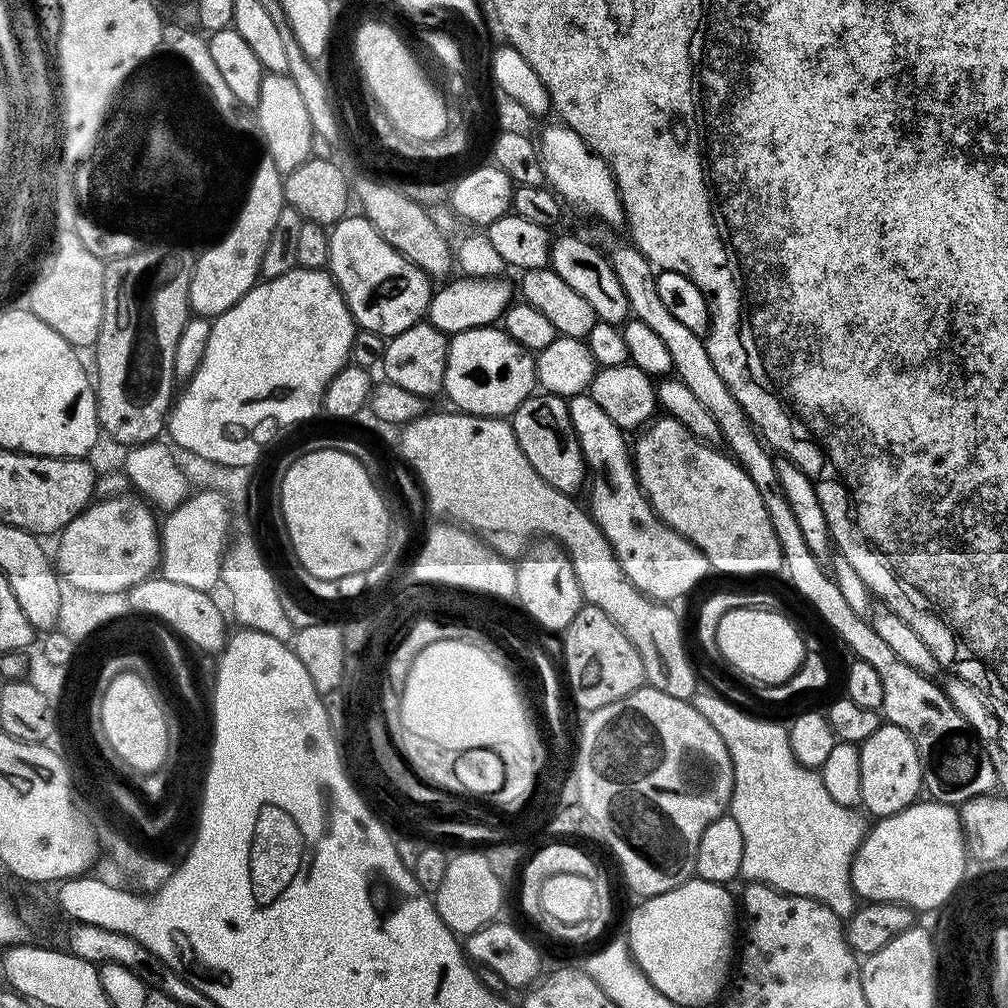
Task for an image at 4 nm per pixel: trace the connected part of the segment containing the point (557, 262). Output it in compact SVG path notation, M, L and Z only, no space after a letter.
M559 236L552 241L552 259L550 266L572 289L586 302L590 302L597 320L605 320L611 324L620 326L629 319L630 309L626 290L622 290L622 282L618 282L618 274L614 274L612 261L604 256L588 240L580 236Z

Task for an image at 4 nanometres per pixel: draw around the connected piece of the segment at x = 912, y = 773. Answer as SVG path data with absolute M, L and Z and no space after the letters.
M881 723L870 738L859 745L862 758L862 808L865 813L873 812L873 817L892 816L917 803L924 783L923 766L918 758L914 742L898 726Z

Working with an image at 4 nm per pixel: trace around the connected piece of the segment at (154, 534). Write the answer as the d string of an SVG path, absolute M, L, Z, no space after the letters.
M116 494L97 499L74 517L60 535L60 550L56 557L59 573L76 588L92 594L126 592L147 579L161 559L160 528L158 520L150 512L151 507L136 494Z

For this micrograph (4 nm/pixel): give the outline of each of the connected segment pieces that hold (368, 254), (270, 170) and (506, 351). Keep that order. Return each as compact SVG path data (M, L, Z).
M349 214L331 225L328 232L330 258L327 271L344 296L357 329L385 338L402 334L428 315L433 281L414 262L410 262L363 215Z
M274 158L264 160L249 192L250 198L243 207L243 213L232 223L227 239L219 246L205 249L193 265L188 302L189 309L197 316L215 318L222 315L258 282L266 242L270 242L274 222L278 222L278 214L282 214L286 206L284 176L274 166Z
M503 327L471 328L465 332L457 332L449 339L442 392L443 395L448 395L448 400L452 403L449 405L453 409L467 412L469 416L508 418L518 410L518 406L522 406L526 397L537 391L537 388L535 355L518 346L518 342L514 342L514 338L510 338L510 334L506 334Z

